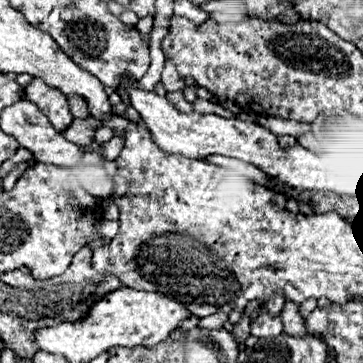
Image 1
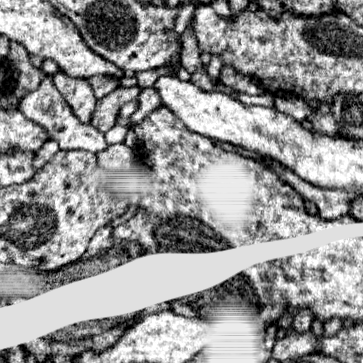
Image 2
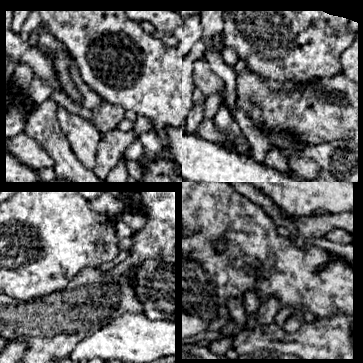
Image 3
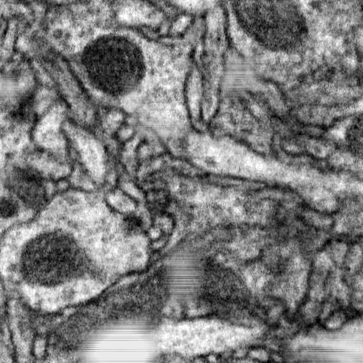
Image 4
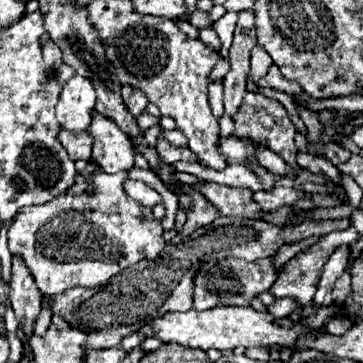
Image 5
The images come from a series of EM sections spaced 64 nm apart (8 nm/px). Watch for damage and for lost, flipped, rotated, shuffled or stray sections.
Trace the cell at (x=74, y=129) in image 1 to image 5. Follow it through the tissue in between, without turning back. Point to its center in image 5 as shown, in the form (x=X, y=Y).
(x=82, y=239)

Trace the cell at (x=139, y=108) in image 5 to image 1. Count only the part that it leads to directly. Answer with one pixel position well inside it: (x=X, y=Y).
(x=79, y=109)

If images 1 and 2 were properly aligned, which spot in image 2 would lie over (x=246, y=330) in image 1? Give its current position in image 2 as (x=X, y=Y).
(x=271, y=354)

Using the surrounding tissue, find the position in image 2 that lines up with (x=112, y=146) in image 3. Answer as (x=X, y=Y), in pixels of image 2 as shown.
(x=111, y=105)

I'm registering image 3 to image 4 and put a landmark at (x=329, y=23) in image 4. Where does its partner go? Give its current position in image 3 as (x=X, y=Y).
(x=324, y=42)

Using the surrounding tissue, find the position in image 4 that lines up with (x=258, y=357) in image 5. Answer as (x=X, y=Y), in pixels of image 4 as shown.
(x=258, y=359)

